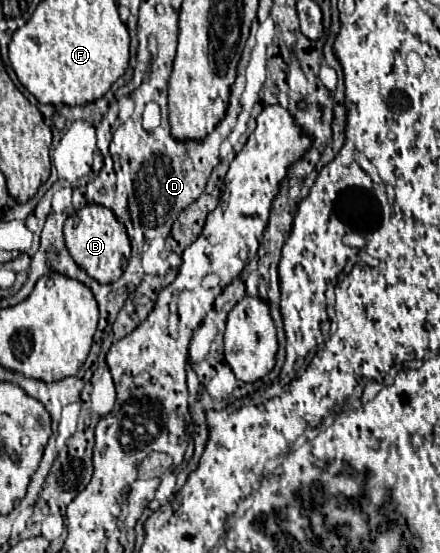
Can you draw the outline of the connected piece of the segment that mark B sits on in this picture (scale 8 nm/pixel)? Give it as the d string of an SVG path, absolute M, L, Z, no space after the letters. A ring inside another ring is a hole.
M86 204L68 216L64 222L64 238L72 258L100 284L110 284L122 276L130 258L130 238L124 224L106 206Z

